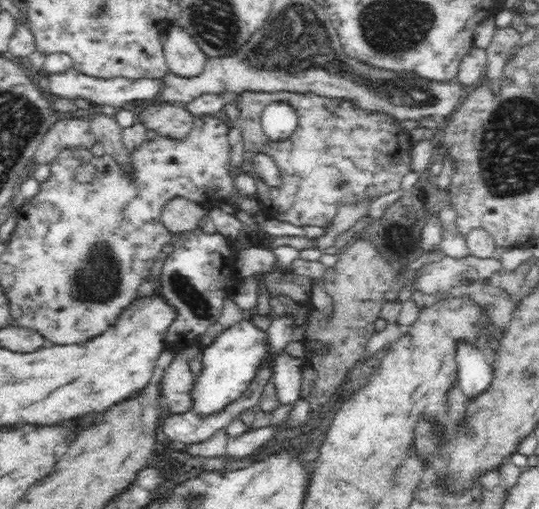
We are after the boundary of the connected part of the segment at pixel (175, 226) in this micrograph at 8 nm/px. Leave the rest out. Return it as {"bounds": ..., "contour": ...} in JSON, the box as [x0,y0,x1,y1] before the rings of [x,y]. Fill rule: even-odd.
{"bounds":[160,197,210,234],"contour":[[[177,197],[169,201],[160,210],[160,221],[164,227],[175,234],[199,227],[201,219],[208,214],[210,208],[205,204],[199,204],[183,197]]]}

